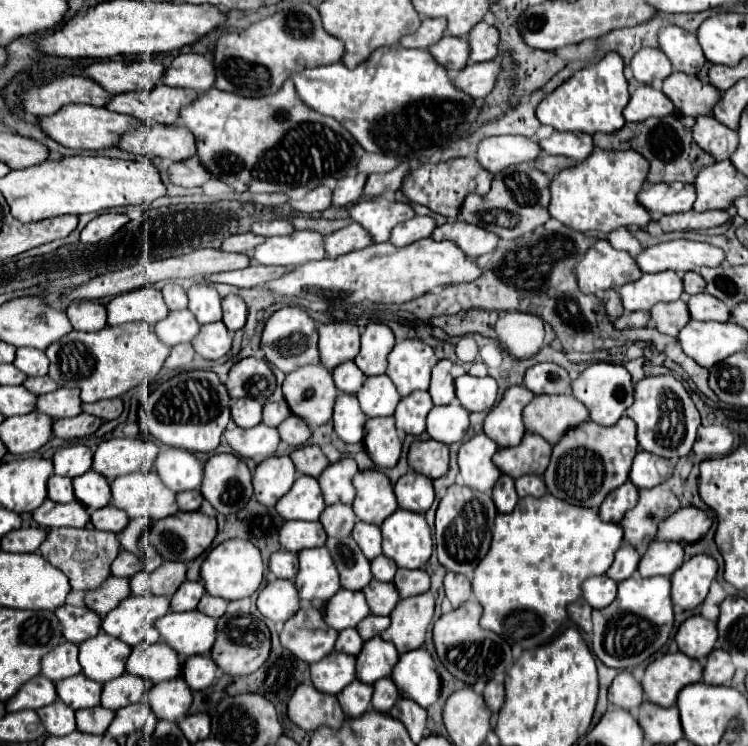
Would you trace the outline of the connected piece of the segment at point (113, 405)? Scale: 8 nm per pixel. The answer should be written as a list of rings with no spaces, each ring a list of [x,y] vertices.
[[[106,399],[106,401],[96,401],[96,403],[82,403],[82,411],[90,413],[102,421],[112,421],[118,419],[122,413],[122,399]]]

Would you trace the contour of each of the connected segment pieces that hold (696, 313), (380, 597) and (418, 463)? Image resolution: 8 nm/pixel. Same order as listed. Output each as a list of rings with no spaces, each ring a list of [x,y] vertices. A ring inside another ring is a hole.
[[[708,293],[692,295],[688,299],[688,309],[692,319],[696,321],[720,321],[720,323],[730,321],[730,307],[726,307],[722,301],[714,299]]]
[[[372,579],[362,589],[362,593],[364,593],[364,597],[368,601],[368,607],[374,615],[390,615],[390,611],[400,601],[394,583],[382,583],[382,581],[376,581],[376,579]]]
[[[414,441],[408,451],[408,465],[430,479],[438,479],[448,471],[448,447],[440,441]]]

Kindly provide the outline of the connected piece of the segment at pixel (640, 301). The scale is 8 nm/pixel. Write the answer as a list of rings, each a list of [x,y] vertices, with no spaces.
[[[662,271],[656,275],[642,275],[638,281],[618,289],[626,313],[650,311],[654,303],[676,301],[684,293],[682,277],[674,271]]]

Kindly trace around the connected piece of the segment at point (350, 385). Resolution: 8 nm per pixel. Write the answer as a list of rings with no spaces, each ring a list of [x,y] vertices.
[[[346,361],[346,363],[338,365],[338,367],[334,369],[332,377],[334,377],[334,383],[336,383],[336,387],[338,387],[340,391],[352,393],[352,395],[358,393],[358,389],[362,387],[362,383],[364,383],[364,379],[366,379],[366,375],[362,375],[362,371],[356,367],[354,361]]]

